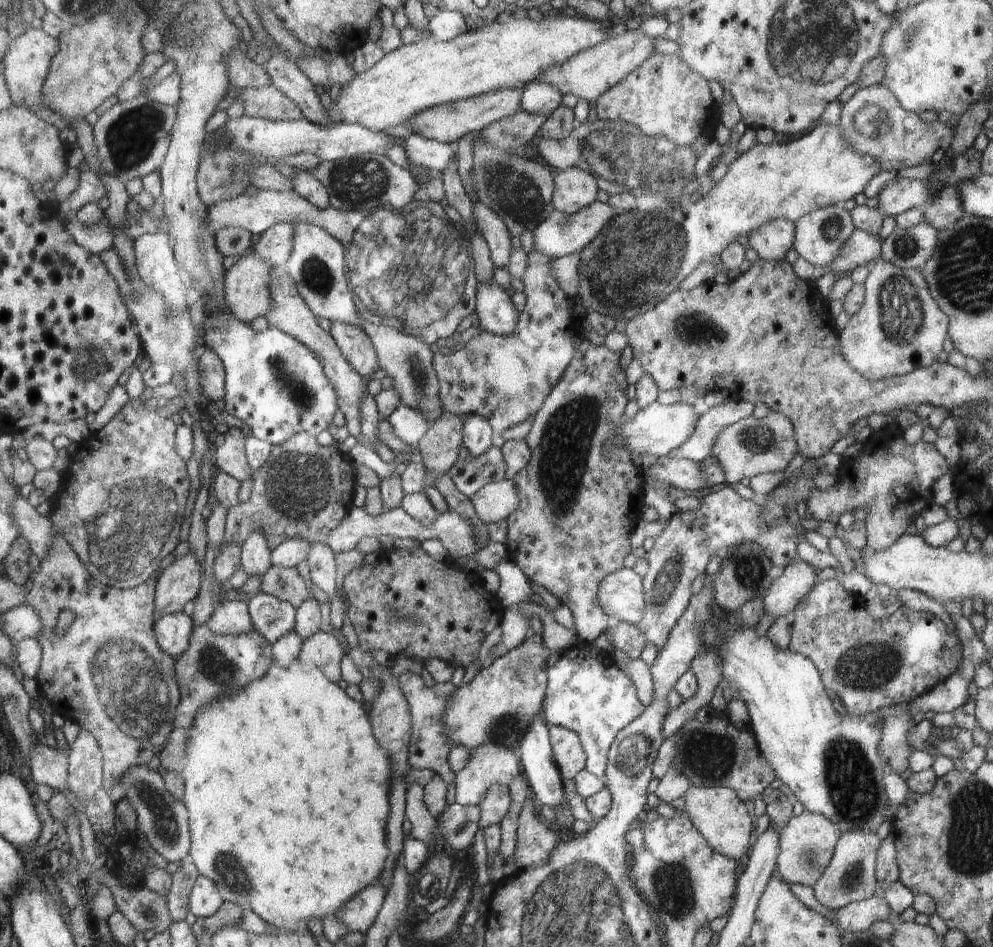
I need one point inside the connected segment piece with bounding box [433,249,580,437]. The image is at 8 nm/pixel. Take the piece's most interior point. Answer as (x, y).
(505, 379)

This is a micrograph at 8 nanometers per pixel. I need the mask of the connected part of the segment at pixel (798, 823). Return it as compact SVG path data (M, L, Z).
M804 811L798 816L792 816L779 834L779 856L775 875L789 885L801 884L814 887L832 863L841 834L837 825L822 814Z

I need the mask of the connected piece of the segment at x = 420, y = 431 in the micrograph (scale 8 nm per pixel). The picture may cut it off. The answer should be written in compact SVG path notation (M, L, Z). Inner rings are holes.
M404 402L398 404L395 412L387 419L396 432L396 436L408 445L417 445L425 438L431 423L426 420L424 412L418 412Z

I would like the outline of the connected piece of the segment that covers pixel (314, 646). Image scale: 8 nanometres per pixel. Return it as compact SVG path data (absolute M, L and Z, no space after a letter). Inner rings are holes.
M318 630L310 638L302 640L302 648L300 648L297 660L302 664L312 664L316 668L322 668L330 680L341 682L343 654L344 652L336 636Z

